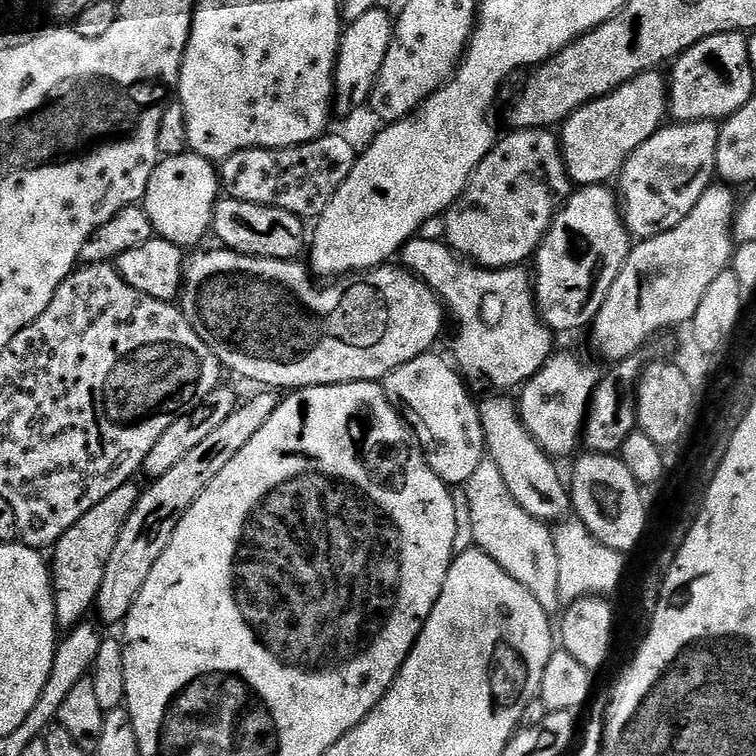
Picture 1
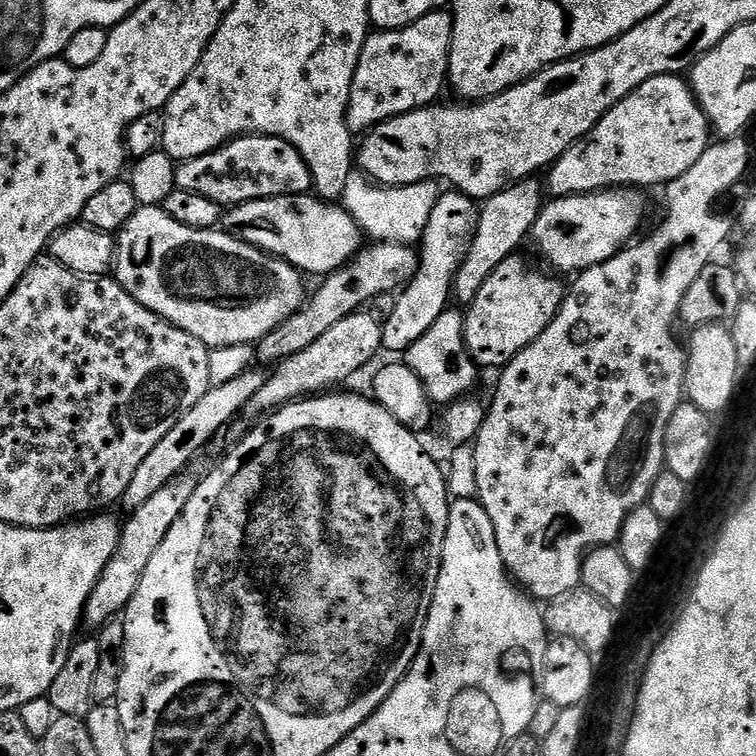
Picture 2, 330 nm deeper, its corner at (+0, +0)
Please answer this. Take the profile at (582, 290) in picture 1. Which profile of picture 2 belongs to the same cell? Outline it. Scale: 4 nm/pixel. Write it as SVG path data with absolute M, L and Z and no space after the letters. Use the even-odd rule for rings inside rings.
M513 254L482 282L482 290L474 298L474 302L467 305L463 313L464 318L464 350L468 357L475 362L481 369L496 368L503 369L504 365L509 364L514 356L517 356L530 342L534 342L550 326L550 322L558 314L558 310L564 301L565 285L560 285L555 280L555 275L547 271L539 272L536 268L531 268L526 261L520 257L520 254Z

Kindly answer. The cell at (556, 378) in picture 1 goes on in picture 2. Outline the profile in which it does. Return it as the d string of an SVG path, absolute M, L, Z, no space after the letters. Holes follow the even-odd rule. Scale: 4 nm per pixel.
M743 135L717 139L708 145L702 158L698 158L698 162L694 162L694 166L690 166L686 174L671 180L666 185L668 213L665 214L664 221L645 240L637 239L614 258L598 266L590 266L579 273L573 279L576 281L573 282L572 288L570 284L565 291L562 306L550 322L550 326L546 326L546 330L542 330L540 337L530 342L530 346L526 346L517 356L514 356L499 373L500 381L496 384L492 405L490 403L487 405L484 421L472 448L474 470L478 470L478 490L475 499L480 501L486 514L490 514L490 522L494 522L498 550L502 554L502 562L508 569L509 577L521 589L526 590L529 597L537 601L557 600L558 597L577 591L581 587L580 575L585 556L594 548L612 546L619 541L620 531L626 518L635 508L641 508L646 503L654 482L661 472L665 471L666 426L670 426L670 414L674 414L674 410L686 396L684 383L686 348L681 341L680 344L676 341L682 298L686 298L686 290L694 286L694 278L698 278L698 274L702 274L702 270L706 270L706 266L719 257L716 255L719 254L720 247L728 240L728 220L716 213L716 203L748 172L748 163L752 160L752 148L744 139Z

